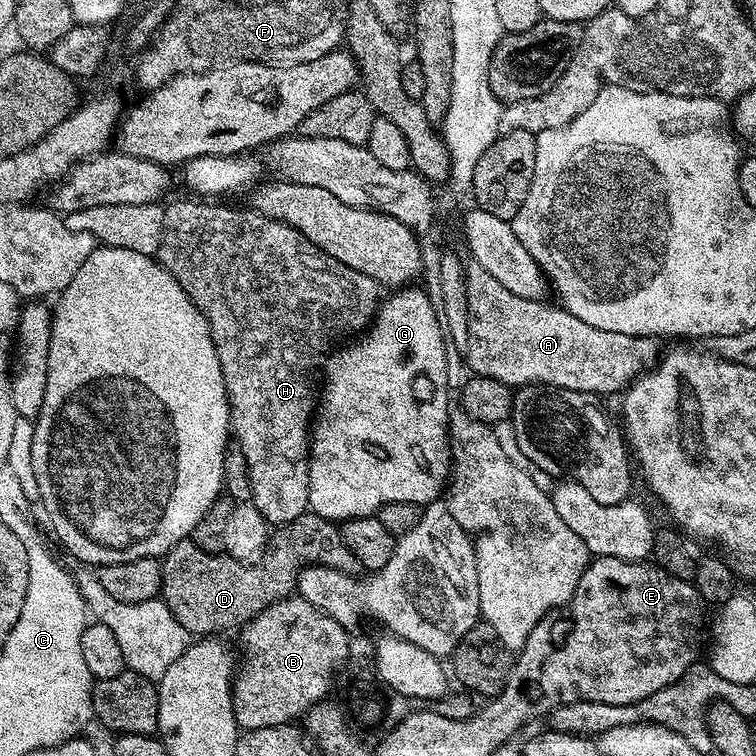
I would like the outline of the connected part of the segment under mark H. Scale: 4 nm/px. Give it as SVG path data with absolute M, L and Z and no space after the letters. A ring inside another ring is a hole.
M200 198L188 199L192 200L176 200L172 205L169 203L165 207L164 229L162 230L158 259L161 266L176 279L178 286L182 286L182 290L186 290L190 302L194 302L194 306L198 306L198 310L208 323L212 341L218 350L218 362L222 366L228 405L232 411L231 431L234 433L235 443L242 450L242 454L246 454L246 466L248 467L250 486L252 487L250 503L261 512L262 518L267 520L269 525L292 524L297 518L309 511L310 425L318 407L318 381L322 376L322 365L337 345L363 333L372 323L372 317L376 315L376 310L382 303L382 295L380 296L382 286L374 278L370 278L366 274L358 274L358 270L350 270L350 266L338 262L338 258L330 258L330 254L326 254L318 246L314 246L314 242L307 240L297 228L286 222L266 218L261 212L251 210L243 212L240 208L227 208L224 205L227 203L224 202L205 202Z

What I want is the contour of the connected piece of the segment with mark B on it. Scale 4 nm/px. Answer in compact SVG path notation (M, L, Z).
M293 595L286 600L279 600L276 604L271 604L266 610L262 610L262 614L258 614L255 618L248 621L239 629L240 635L240 652L244 655L244 661L239 661L238 667L234 672L232 681L232 701L234 702L234 718L236 719L236 727L244 732L253 732L254 730L262 730L270 726L282 726L299 721L299 716L303 717L309 710L319 704L321 700L329 695L328 692L332 688L332 675L335 674L336 668L340 668L344 664L344 659L348 656L348 636L349 633L338 622L334 622L334 618L330 618L322 610L318 610L314 606L310 606L310 602L306 602L300 595Z

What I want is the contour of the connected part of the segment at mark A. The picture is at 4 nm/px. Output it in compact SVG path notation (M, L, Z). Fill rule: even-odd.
M475 262L467 265L464 281L468 303L466 363L477 376L494 378L509 386L547 386L585 394L593 394L592 392L620 394L637 376L649 371L661 355L662 348L656 345L659 343L651 336L631 336L598 330L598 326L590 326L590 322L574 318L574 314L570 314L555 303L552 305L538 300L518 298L518 294L510 294L510 290L506 290L506 286L498 282L498 278L486 274L486 270L482 270L482 266L478 266Z

